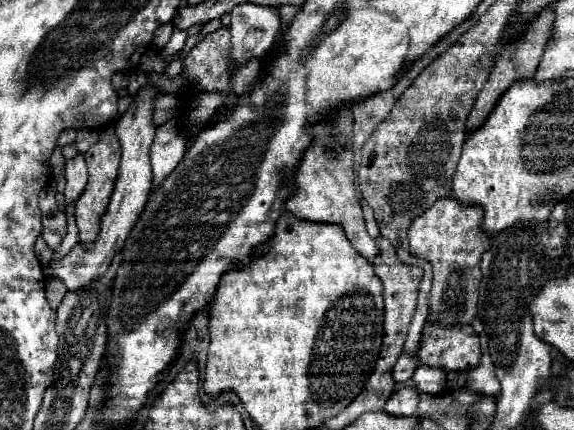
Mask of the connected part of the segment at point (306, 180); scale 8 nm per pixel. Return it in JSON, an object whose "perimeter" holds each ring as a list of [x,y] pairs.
{"perimeter":[[[351,107],[339,109],[339,117],[331,121],[319,121],[313,125],[313,145],[305,151],[305,159],[295,171],[295,193],[287,199],[285,211],[301,221],[313,223],[335,223],[341,225],[347,239],[355,247],[359,255],[367,261],[373,261],[379,255],[375,241],[369,237],[365,229],[363,211],[353,185],[353,115]]]}

